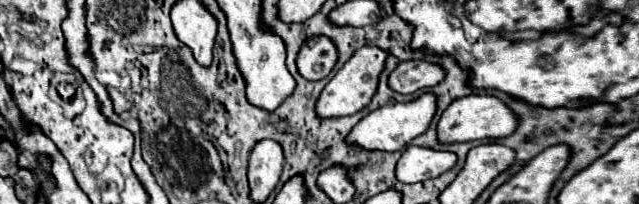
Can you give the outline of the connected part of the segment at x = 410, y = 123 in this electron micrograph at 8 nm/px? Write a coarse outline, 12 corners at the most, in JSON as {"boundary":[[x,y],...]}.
{"boundary":[[435,97],[385,105],[347,135],[365,151],[401,151],[425,133]]}

